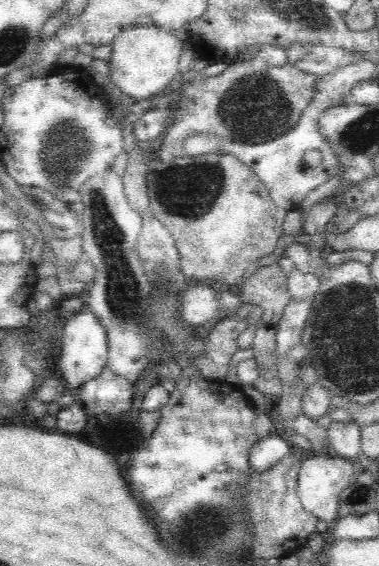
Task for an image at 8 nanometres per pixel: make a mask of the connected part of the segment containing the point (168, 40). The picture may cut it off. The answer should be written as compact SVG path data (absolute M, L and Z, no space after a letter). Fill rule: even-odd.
M134 26L121 31L112 41L112 54L108 61L110 81L116 91L135 99L154 99L167 91L169 83L177 75L183 39L175 37L179 33L165 33L161 28Z

